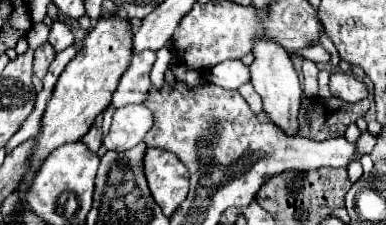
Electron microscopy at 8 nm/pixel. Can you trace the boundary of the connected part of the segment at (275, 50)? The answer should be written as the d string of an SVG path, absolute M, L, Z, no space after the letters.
M256 40L254 42L254 56L256 56L256 60L250 66L250 74L252 74L252 86L262 98L264 116L276 128L280 128L286 136L296 136L298 126L300 126L298 110L300 110L302 88L300 88L300 82L298 82L298 74L296 74L292 62L290 62L290 54L274 42Z

